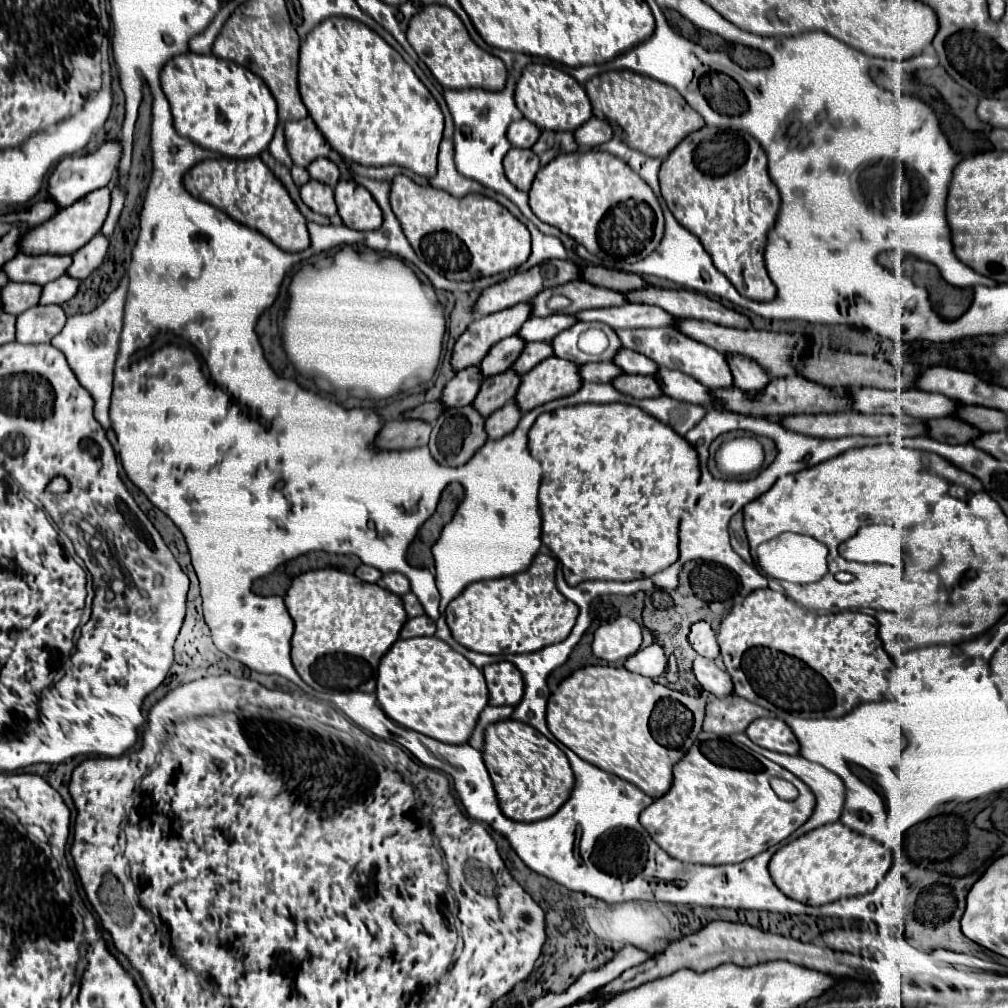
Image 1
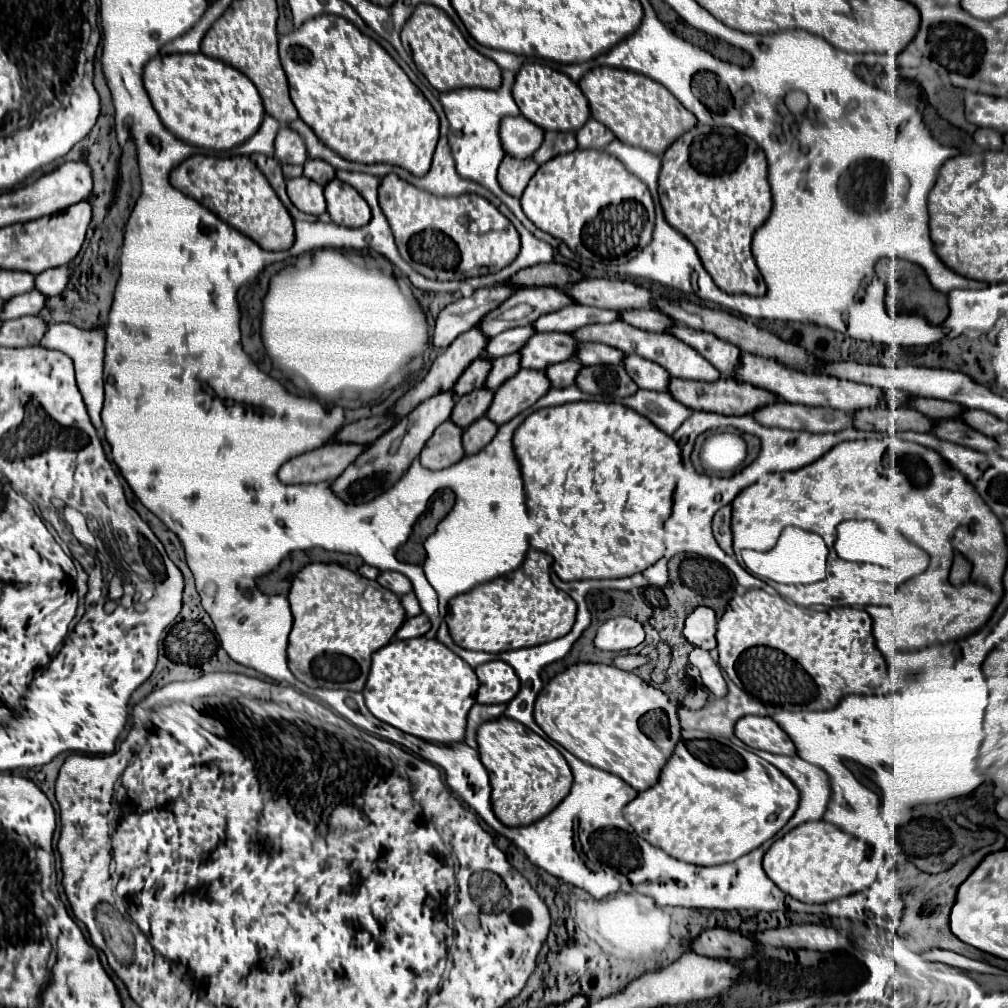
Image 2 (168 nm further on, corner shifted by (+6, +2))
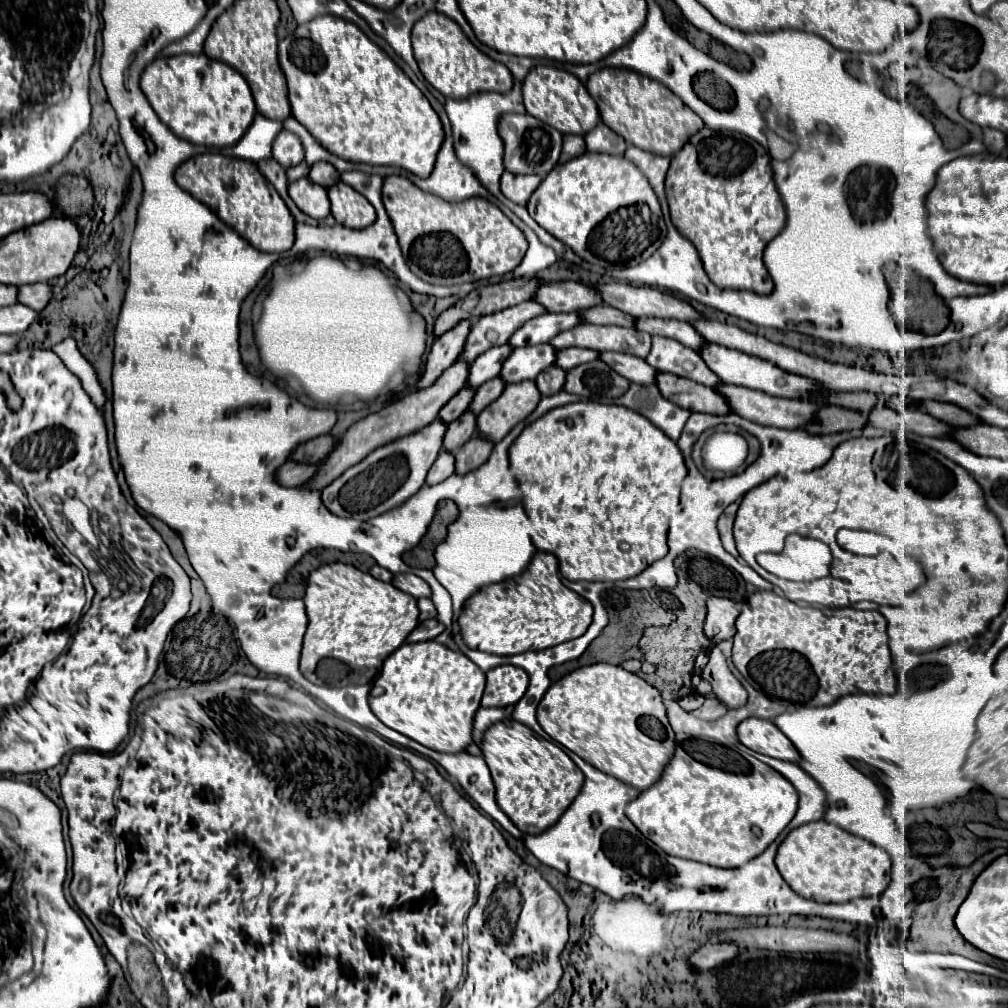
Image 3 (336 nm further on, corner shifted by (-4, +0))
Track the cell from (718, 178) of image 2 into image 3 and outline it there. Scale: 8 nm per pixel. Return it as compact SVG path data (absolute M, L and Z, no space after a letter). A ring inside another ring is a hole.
M702 128L672 158L664 184L672 224L684 238L688 238L696 246L708 278L718 288L770 294L774 284L762 262L762 252L766 244L784 228L786 214L776 184L772 180L768 152L748 136L724 134L714 132L710 128Z

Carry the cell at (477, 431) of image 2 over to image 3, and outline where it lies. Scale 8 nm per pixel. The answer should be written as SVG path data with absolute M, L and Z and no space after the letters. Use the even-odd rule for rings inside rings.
M474 436L460 450L454 452L454 456L456 456L454 474L468 474L468 472L476 470L480 464L484 464L488 460L490 452L492 452L492 442L480 438L480 436Z

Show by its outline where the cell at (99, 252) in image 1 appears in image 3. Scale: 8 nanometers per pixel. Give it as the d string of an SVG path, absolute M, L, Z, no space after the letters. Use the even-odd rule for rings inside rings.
M24 284L18 288L18 302L40 312L52 296L52 288L48 284Z

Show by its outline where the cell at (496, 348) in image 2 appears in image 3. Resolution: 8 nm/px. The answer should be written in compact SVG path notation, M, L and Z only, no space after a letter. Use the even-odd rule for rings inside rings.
M504 344L504 346L494 346L494 348L486 350L484 354L480 354L468 368L468 382L466 382L466 386L476 390L478 386L488 382L490 378L498 376L504 358L508 358L510 352L512 352L512 348L508 344Z

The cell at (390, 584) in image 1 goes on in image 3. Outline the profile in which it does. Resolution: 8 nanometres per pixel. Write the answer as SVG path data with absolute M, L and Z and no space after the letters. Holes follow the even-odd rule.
M396 574L392 584L396 588L400 588L402 592L414 596L414 598L422 598L422 596L428 598L430 596L430 586L422 578L418 578L414 574Z

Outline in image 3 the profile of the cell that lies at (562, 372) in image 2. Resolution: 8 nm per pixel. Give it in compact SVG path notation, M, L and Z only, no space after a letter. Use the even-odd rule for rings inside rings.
M550 366L548 370L544 370L538 378L536 378L536 386L540 390L542 396L552 396L556 392L562 390L564 386L564 378L566 378L566 372L560 370L558 366Z

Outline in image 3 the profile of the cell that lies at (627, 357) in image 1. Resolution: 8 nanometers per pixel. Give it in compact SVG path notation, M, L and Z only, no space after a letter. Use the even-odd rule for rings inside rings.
M566 348L566 350L558 350L556 352L556 364L562 370L572 370L572 366L584 364L584 362L592 362L598 358L598 352L594 350L586 350L586 348Z

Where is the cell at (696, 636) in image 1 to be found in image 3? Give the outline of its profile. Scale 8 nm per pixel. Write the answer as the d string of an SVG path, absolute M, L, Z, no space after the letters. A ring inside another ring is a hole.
M708 598L706 602L708 606L708 616L706 616L706 626L704 632L706 636L716 644L720 640L732 638L736 634L736 618L740 614L740 610L736 608L736 602L732 602L730 598Z

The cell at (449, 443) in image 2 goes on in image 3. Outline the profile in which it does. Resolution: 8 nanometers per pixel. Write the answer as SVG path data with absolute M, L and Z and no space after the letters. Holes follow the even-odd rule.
M446 450L440 452L440 456L436 458L436 462L432 464L430 472L428 472L428 478L426 478L426 484L438 484L438 482L444 482L450 474L454 474L454 456Z

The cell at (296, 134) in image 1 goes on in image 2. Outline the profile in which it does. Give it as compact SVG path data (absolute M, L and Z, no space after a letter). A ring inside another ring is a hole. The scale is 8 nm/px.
M282 126L276 142L274 142L274 158L278 158L282 164L304 164L306 156L306 144L302 144L302 136L294 132L288 126Z

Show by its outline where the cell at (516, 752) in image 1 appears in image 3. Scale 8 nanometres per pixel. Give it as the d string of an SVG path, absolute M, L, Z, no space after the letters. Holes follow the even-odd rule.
M512 718L490 726L480 750L492 772L498 806L522 832L540 834L554 826L582 788L582 772L568 754Z

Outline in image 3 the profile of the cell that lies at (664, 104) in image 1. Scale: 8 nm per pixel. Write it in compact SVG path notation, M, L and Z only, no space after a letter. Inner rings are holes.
M602 68L588 78L586 88L600 110L602 122L620 134L628 146L638 146L660 156L674 156L704 126L700 116L664 84L626 68Z

